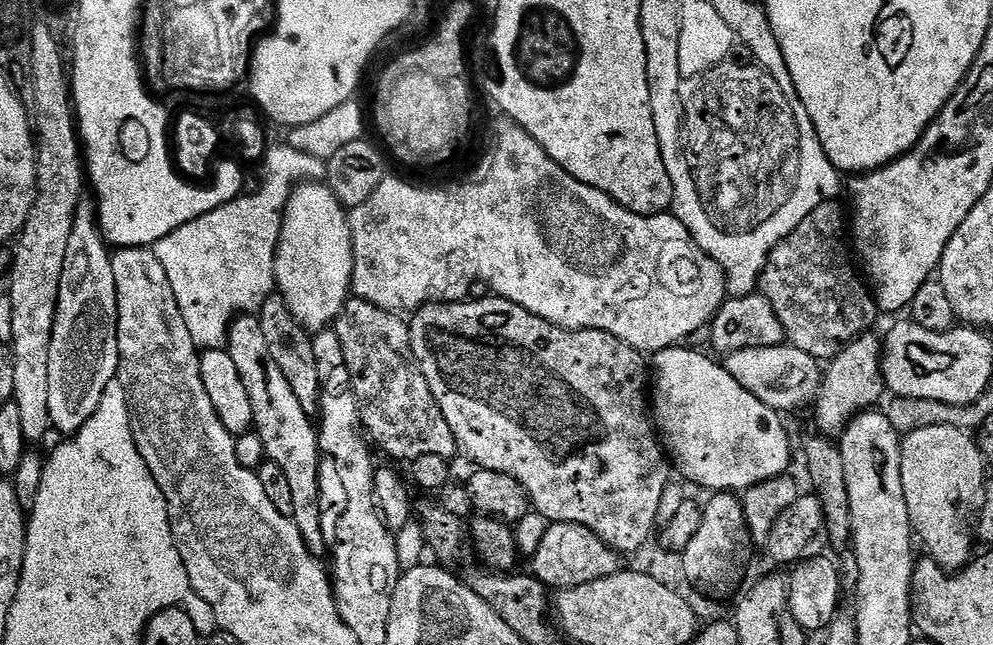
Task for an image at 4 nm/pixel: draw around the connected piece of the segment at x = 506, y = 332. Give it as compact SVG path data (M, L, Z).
M488 294L485 300L468 300L465 304L448 304L449 302L429 302L417 308L410 320L410 331L414 337L414 356L424 369L424 376L440 412L452 427L456 443L468 451L474 465L490 471L518 471L521 486L528 493L531 507L545 516L545 521L558 524L581 524L586 526L598 538L606 543L612 541L612 482L616 482L616 468L670 468L666 449L658 435L654 417L650 411L650 400L646 389L650 384L650 368L646 363L645 353L629 346L625 340L619 340L609 332L599 332L594 328L560 328L549 320L530 314L522 306L501 296Z

